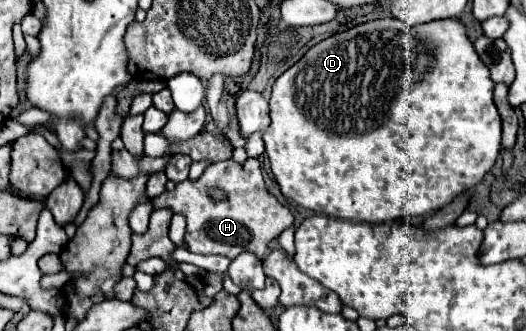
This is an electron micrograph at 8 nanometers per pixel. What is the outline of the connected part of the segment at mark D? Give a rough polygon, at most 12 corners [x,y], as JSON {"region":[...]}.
{"region":[[374,19],[274,81],[282,195],[424,217],[494,167],[460,19]]}

